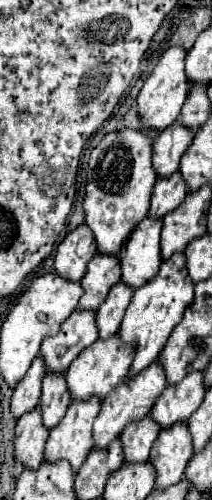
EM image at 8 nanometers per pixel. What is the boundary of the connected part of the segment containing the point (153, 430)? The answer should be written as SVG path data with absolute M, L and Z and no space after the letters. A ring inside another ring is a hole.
M144 416L142 420L130 422L122 432L124 444L124 460L126 462L146 462L150 456L150 448L158 438L160 426L152 416Z

